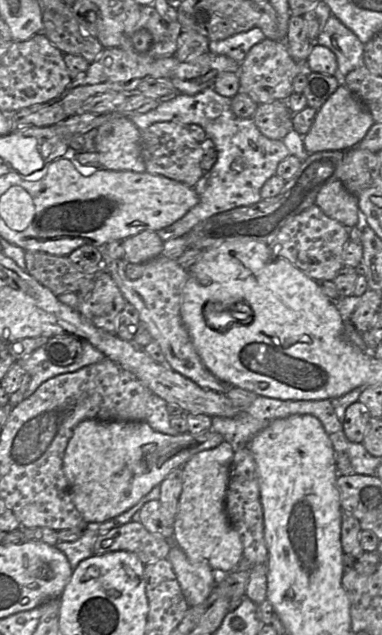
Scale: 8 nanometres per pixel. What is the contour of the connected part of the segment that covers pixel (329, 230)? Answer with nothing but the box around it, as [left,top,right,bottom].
[268,205,348,281]

